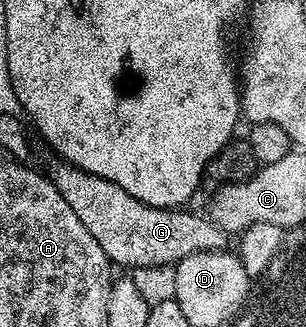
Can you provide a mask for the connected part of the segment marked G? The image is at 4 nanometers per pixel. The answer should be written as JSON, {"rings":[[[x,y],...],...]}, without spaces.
{"rings":[[[68,162],[56,163],[47,169],[49,181],[55,186],[55,190],[59,190],[59,194],[63,194],[63,198],[67,198],[67,206],[71,206],[71,210],[75,210],[75,215],[79,217],[79,222],[87,226],[91,238],[99,242],[99,247],[102,248],[103,254],[107,254],[110,265],[122,264],[127,270],[139,267],[176,266],[180,260],[196,252],[220,252],[226,247],[227,234],[214,220],[210,220],[208,215],[196,216],[195,213],[185,212],[189,210],[181,208],[147,206],[139,202],[139,198],[127,194],[123,186],[107,178],[84,172],[82,168],[77,168]]]}

